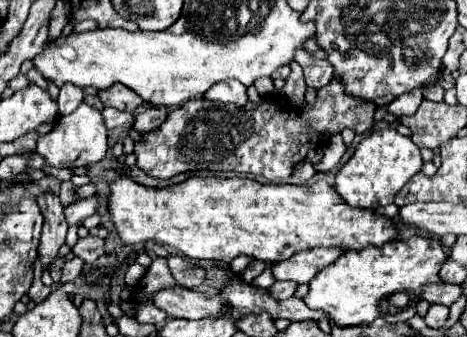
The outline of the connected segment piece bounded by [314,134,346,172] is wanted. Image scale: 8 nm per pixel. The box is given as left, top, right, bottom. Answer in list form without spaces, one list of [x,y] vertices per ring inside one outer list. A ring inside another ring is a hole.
[[[340,134],[330,136],[324,144],[324,158],[318,164],[314,164],[314,170],[316,172],[330,172],[332,168],[336,168],[336,164],[344,156],[344,152],[346,152],[346,144],[344,144],[342,136]]]

